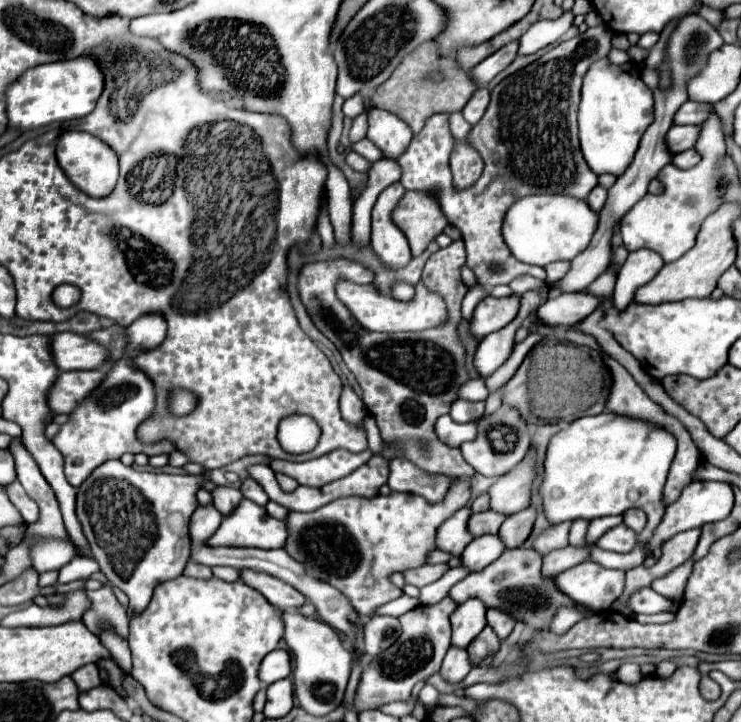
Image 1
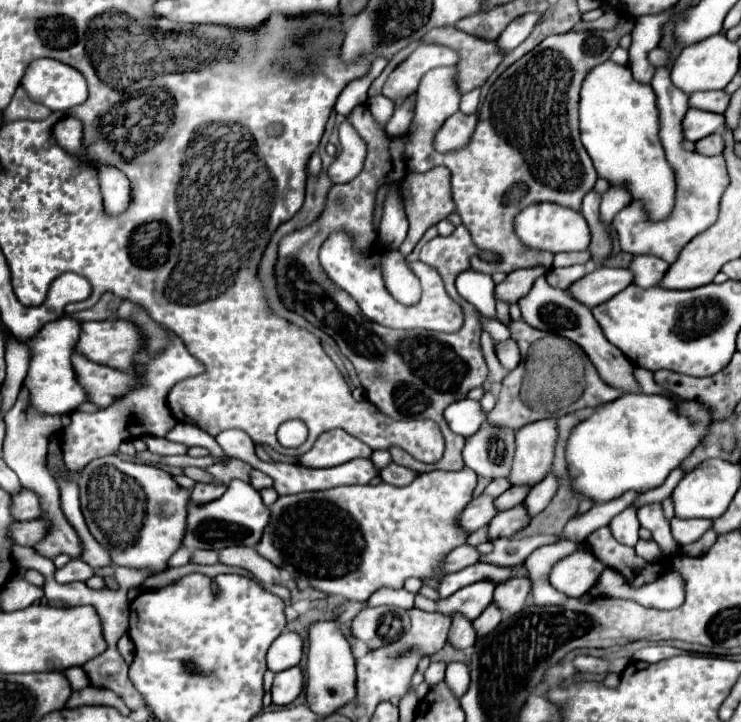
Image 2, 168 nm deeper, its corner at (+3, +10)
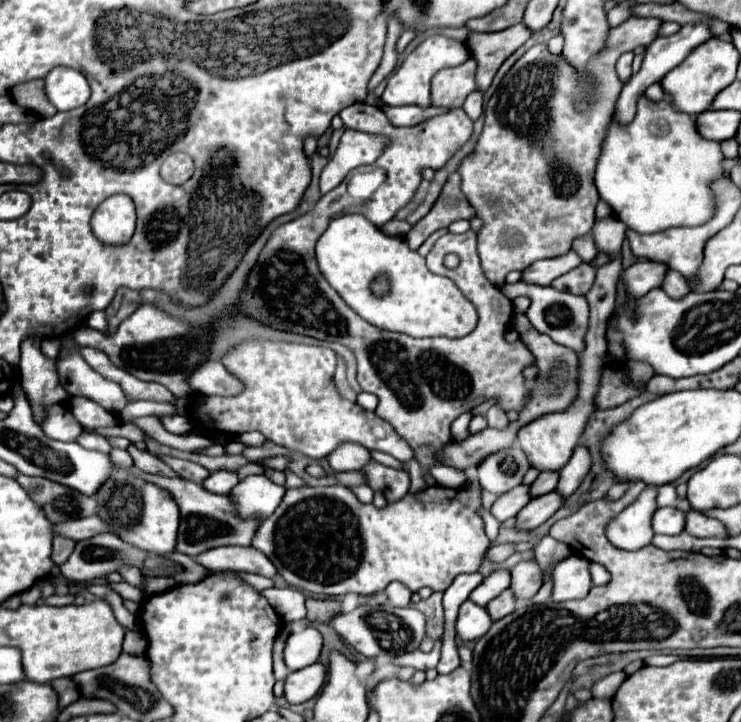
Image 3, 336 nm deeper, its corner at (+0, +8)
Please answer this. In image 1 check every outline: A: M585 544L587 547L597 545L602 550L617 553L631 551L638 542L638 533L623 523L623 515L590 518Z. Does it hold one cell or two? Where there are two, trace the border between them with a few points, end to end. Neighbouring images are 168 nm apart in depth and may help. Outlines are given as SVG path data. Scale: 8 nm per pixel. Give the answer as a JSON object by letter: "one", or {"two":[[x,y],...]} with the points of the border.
{"A":{"two":[[622,523],[608,529],[596,541],[596,544]]}}

